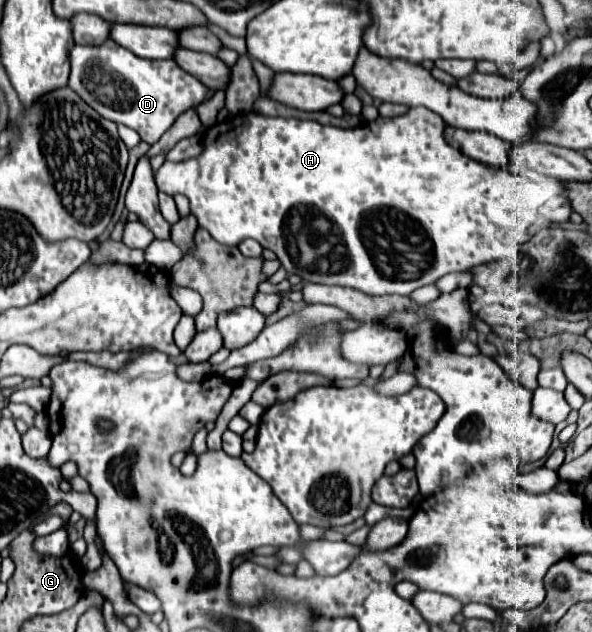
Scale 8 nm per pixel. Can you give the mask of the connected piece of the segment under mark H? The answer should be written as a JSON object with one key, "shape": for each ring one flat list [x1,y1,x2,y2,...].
{"shape":[[416,107,410,109,406,115,384,119,378,117,372,123,354,127,354,129,340,129,332,125,320,125,316,121,300,121,300,119,284,119,284,117,268,117,260,115,256,111,250,111,246,115,238,115,232,121,218,123,210,127,204,133,204,149,198,157,180,161,180,163,164,163,158,169,156,185,160,191,168,195,186,195,190,199,190,209,198,219,198,227,204,227,216,241,224,245,238,245,244,239,256,239,264,249,270,249,280,259,282,267,290,275,300,275,304,281,310,283,322,283,322,285,342,285,358,289,366,295,410,295,418,287,430,285,436,279,456,273,456,271,468,271,470,267,476,267,480,263,488,263,502,257,502,245,520,247,526,243,540,227,542,227,542,215,540,215,540,185,522,183,516,175,512,175,506,169,490,169,484,163,478,163,462,151,454,149,446,141,446,127,448,123,440,119,440,115]]}

